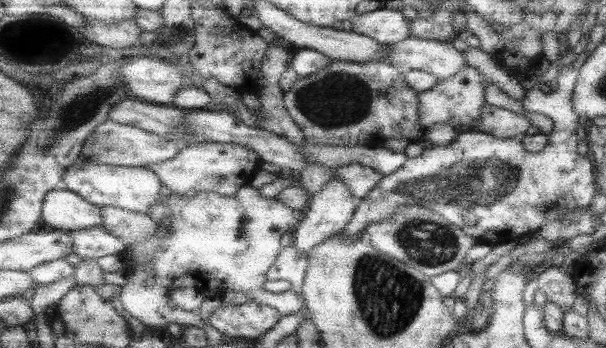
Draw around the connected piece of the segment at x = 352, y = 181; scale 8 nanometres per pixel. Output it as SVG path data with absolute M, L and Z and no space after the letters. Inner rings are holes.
M361 162L341 166L337 169L337 176L350 187L358 207L372 194L373 188L376 188L378 181L384 177L375 168L364 166Z

